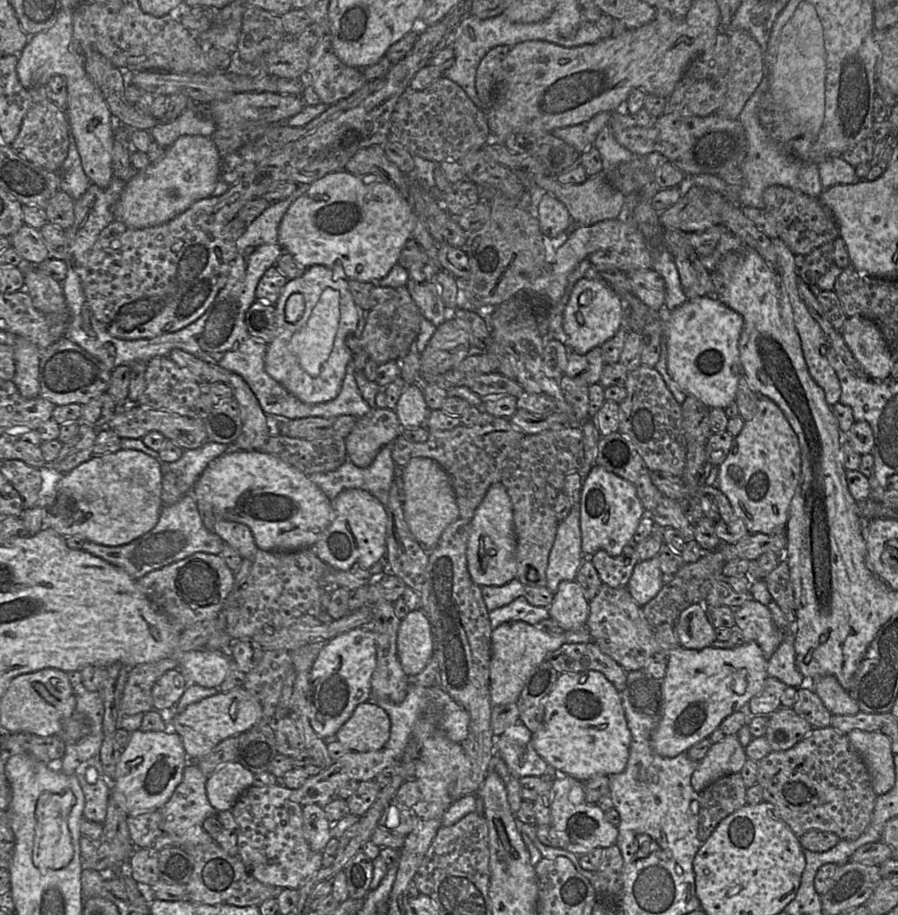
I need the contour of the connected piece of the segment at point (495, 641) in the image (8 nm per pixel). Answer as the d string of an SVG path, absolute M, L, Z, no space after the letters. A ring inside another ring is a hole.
M522 621L507 622L492 631L490 660L490 700L493 706L517 703L521 691L534 672L546 660L549 653L565 643L590 643L592 637L587 627L549 635Z

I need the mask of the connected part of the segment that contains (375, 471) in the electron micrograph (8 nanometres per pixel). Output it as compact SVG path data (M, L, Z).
M391 444L385 445L374 461L366 468L357 467L347 459L339 468L329 472L316 472L307 477L330 499L350 488L369 492L384 506L397 475L397 465L392 458Z

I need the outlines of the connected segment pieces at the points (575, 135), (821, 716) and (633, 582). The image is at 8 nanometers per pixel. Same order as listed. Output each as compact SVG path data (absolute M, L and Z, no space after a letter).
M607 111L600 112L586 122L556 128L551 134L582 153L590 146L594 146L595 138L599 131L608 124L610 114L611 112Z
M799 688L792 707L796 714L805 719L813 728L830 726L832 714L824 706L813 689Z
M657 556L640 561L635 565L626 588L640 607L647 604L658 594L664 585L662 576L663 573Z

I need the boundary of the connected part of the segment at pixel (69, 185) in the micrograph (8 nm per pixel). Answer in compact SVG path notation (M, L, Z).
M70 129L68 154L58 173L61 177L61 190L73 200L79 199L91 185L83 170L76 142Z

